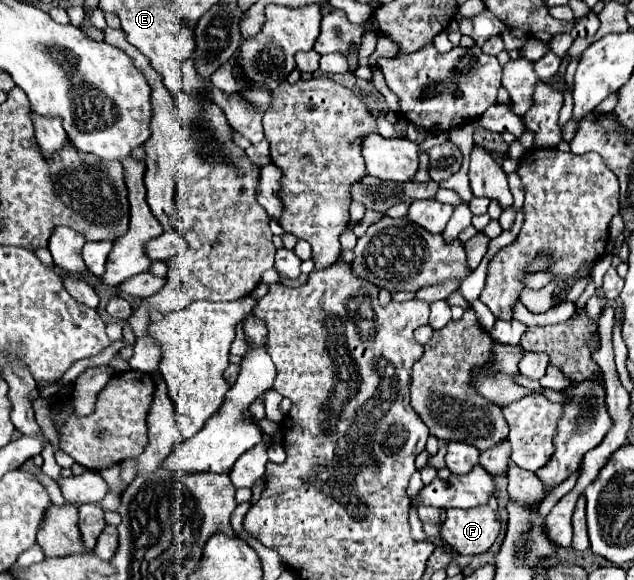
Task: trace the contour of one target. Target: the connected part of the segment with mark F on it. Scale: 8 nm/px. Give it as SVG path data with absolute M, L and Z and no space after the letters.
M496 497L486 505L464 509L446 509L442 539L460 555L478 555L490 549L500 531Z

